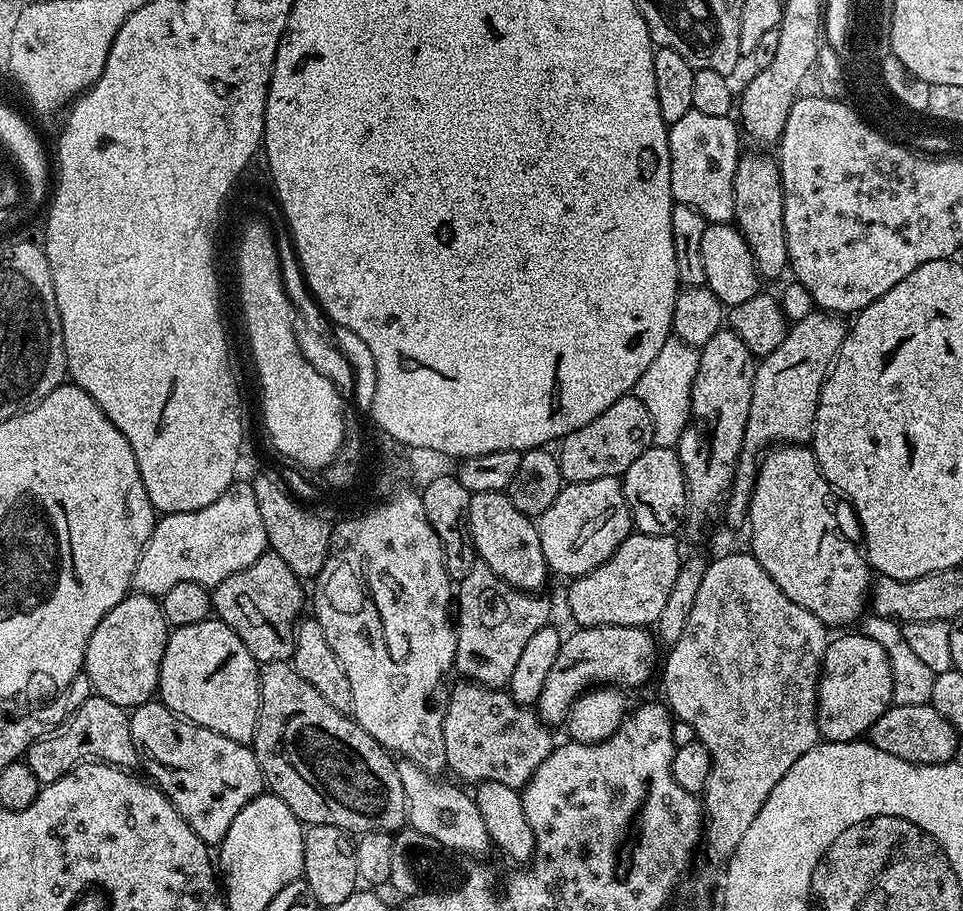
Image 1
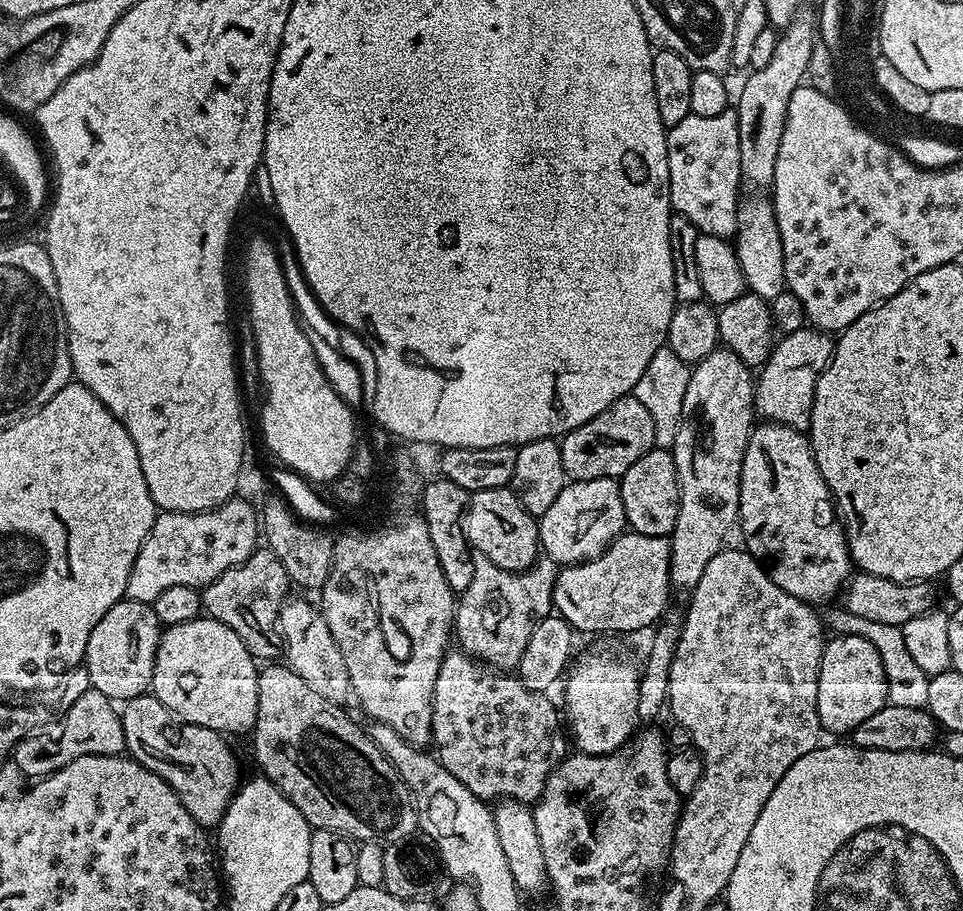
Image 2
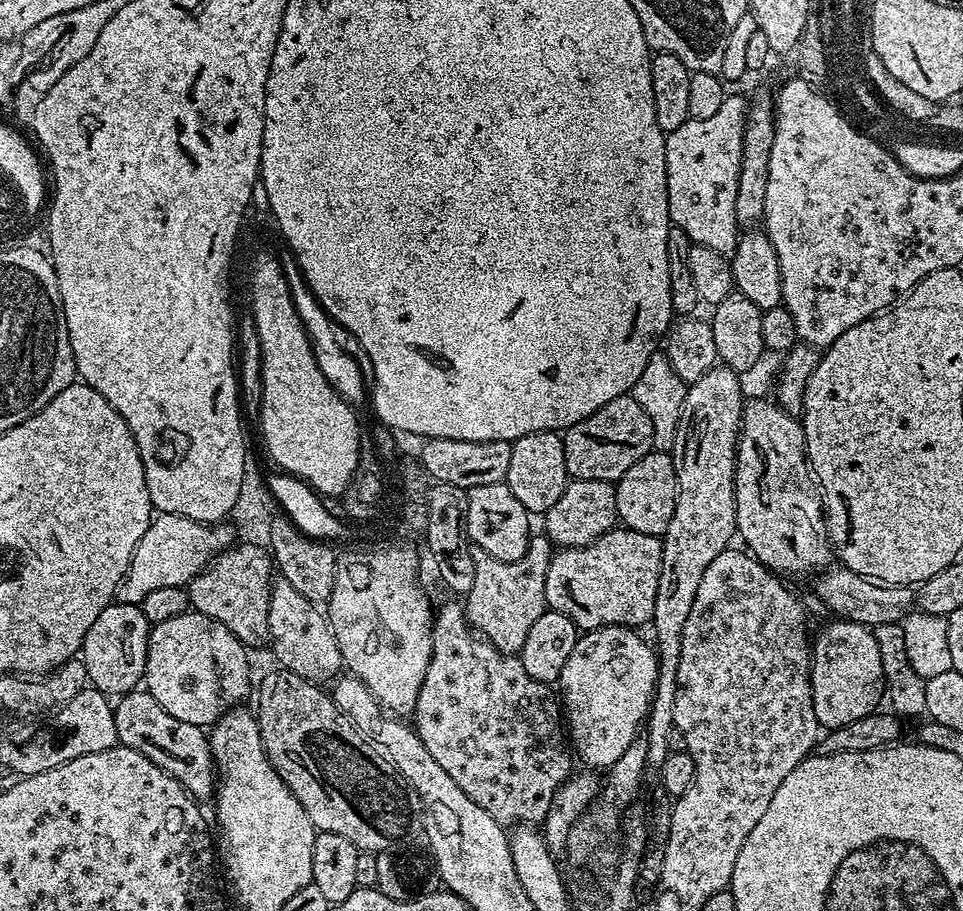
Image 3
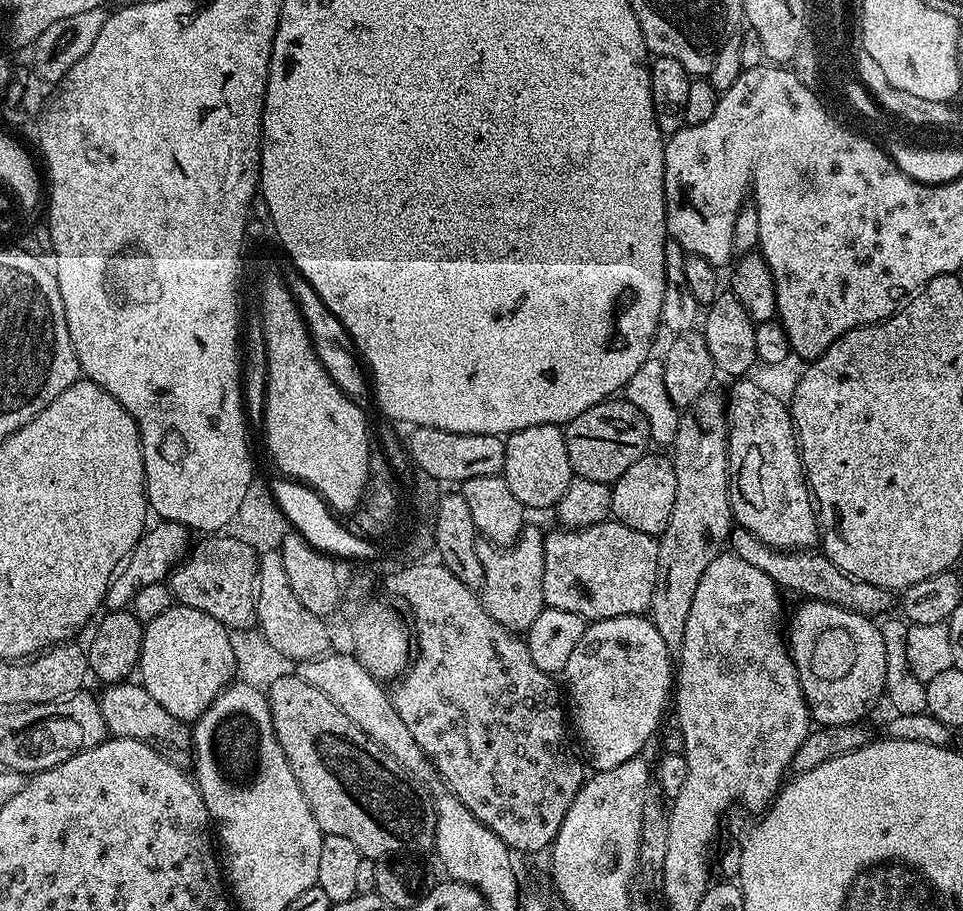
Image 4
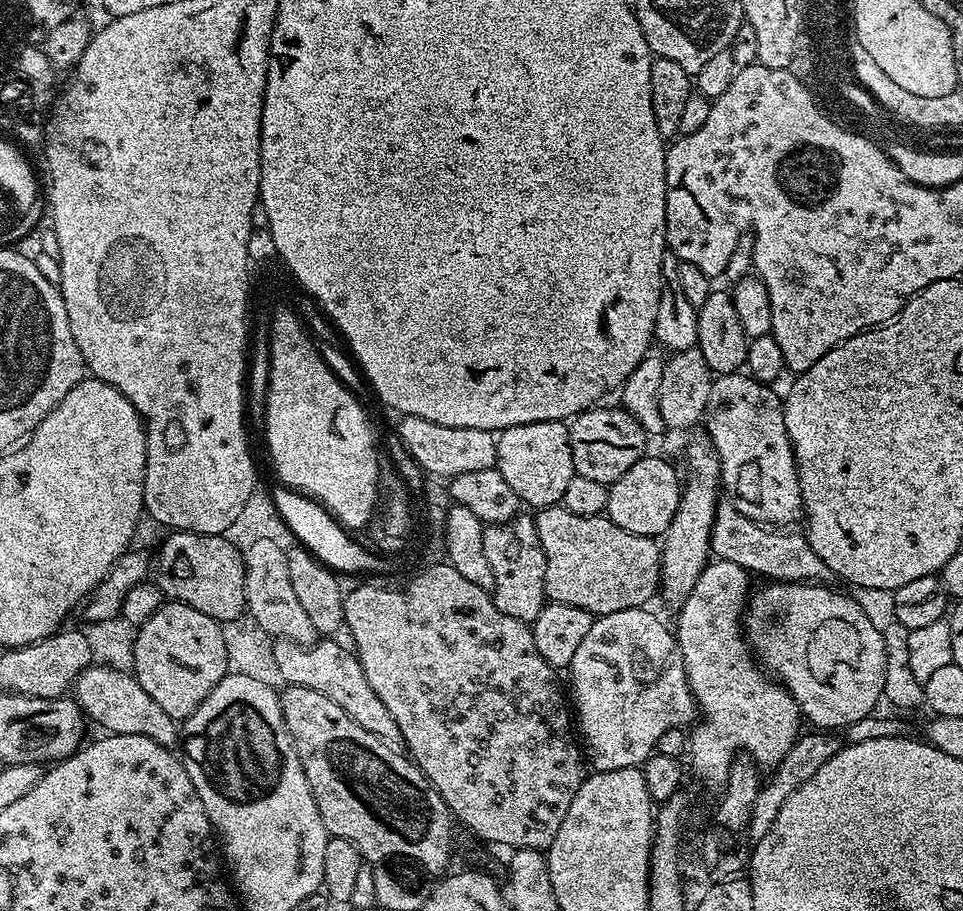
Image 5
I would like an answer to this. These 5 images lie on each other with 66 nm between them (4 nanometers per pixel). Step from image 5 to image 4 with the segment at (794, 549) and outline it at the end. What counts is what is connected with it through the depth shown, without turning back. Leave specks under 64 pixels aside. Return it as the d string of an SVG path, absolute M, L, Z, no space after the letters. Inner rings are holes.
M741 527L733 531L730 548L735 556L742 558L742 562L750 562L750 566L758 566L762 574L770 574L776 587L785 593L797 592L800 598L821 600L827 604L842 606L846 610L869 618L876 618L879 612L884 612L888 608L889 593L885 589L874 586L870 582L855 580L853 576L847 576L845 572L838 570L838 566L834 566L834 562L828 560L823 551L772 548Z

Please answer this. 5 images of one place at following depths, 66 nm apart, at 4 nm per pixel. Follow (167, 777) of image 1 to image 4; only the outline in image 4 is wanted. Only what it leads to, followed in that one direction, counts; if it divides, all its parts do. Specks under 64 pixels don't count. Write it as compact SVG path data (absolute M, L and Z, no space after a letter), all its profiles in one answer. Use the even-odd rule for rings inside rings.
M121 682L107 685L103 690L105 692L99 693L98 696L100 709L108 731L113 737L130 738L143 744L149 744L151 748L158 750L158 754L162 754L167 760L175 764L184 766L187 765L187 760L189 763L190 749L192 748L192 734L189 725L185 721L174 718L174 714L162 710L162 706L158 706L158 702L154 702L154 698L150 698L150 694L144 689L143 684L139 682Z

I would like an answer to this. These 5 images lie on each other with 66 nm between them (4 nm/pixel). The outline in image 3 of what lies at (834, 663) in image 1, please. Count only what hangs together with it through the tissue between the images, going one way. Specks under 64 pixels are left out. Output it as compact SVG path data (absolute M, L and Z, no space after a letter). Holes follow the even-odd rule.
M836 618L810 644L812 654L812 697L814 714L821 729L846 726L881 707L884 696L882 650L878 650L875 631L869 625Z

